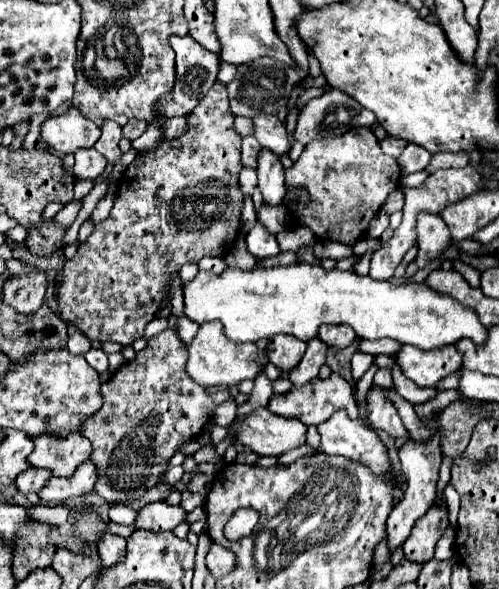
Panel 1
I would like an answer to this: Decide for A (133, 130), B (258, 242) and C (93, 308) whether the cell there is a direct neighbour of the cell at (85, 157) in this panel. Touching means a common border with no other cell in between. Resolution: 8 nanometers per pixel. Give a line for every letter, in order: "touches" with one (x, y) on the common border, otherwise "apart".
A: apart
B: apart
C: apart

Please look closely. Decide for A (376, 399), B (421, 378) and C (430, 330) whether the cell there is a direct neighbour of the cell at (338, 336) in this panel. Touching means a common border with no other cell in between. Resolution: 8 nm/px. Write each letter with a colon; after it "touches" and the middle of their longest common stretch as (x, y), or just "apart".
A: apart
B: apart
C: touches (337, 324)

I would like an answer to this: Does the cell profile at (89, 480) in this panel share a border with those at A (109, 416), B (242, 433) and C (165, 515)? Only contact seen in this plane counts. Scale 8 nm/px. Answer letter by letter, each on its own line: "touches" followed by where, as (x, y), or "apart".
A: touches (97, 472)
B: apart
C: apart

